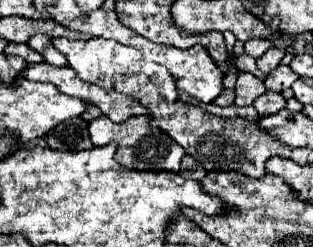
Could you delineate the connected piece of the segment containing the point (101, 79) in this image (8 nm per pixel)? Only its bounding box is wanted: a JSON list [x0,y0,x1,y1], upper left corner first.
[53,39,117,89]

